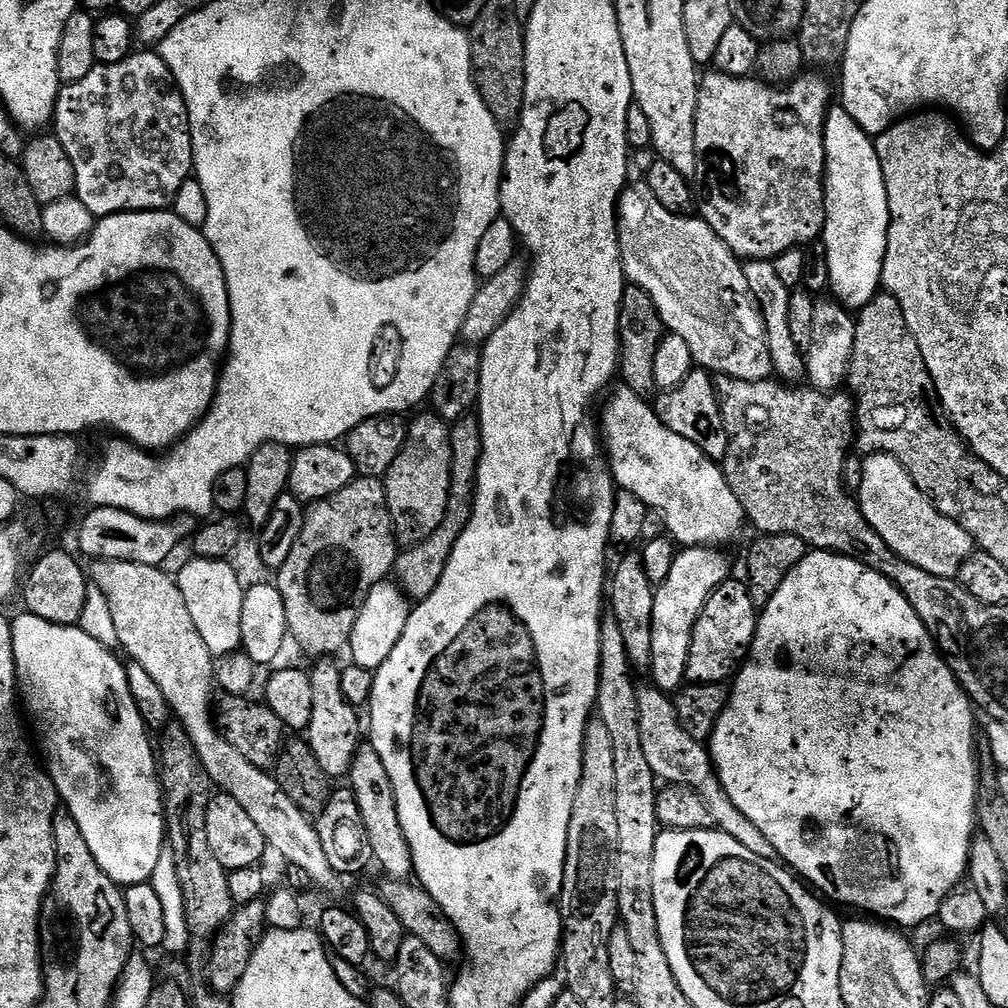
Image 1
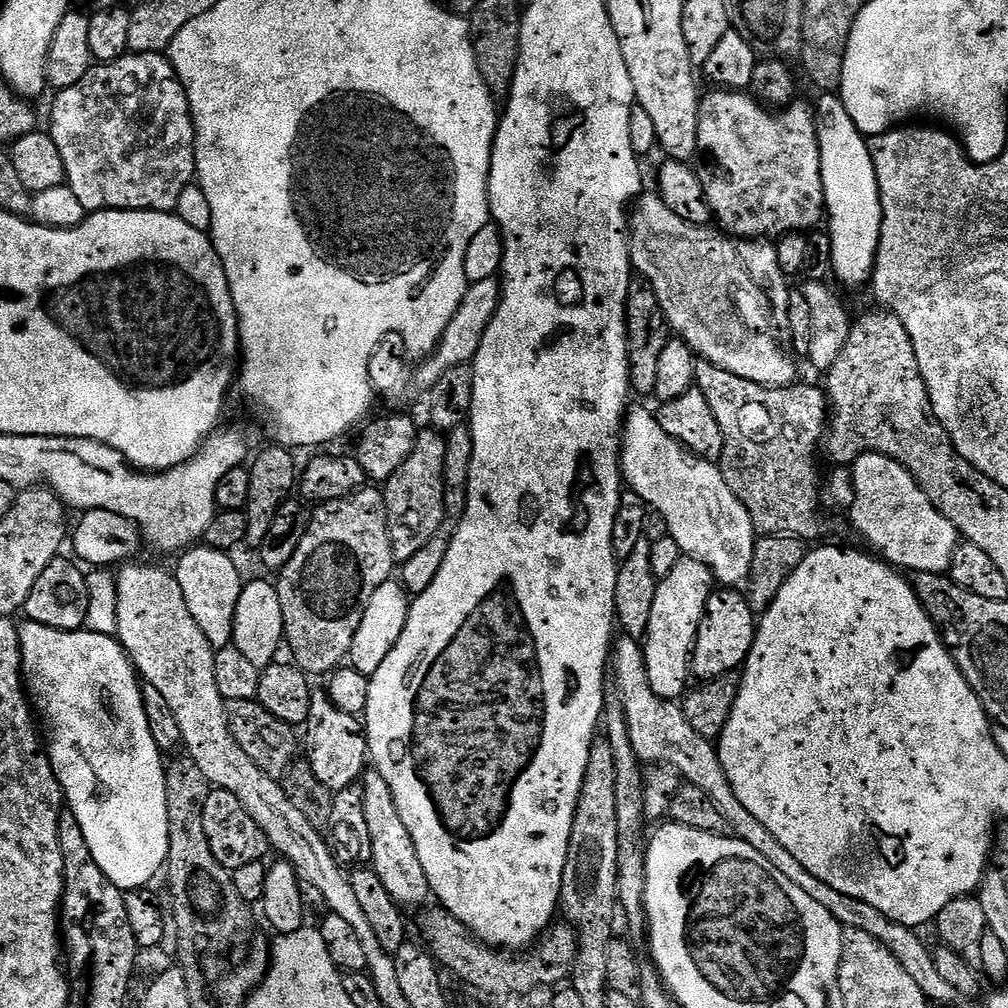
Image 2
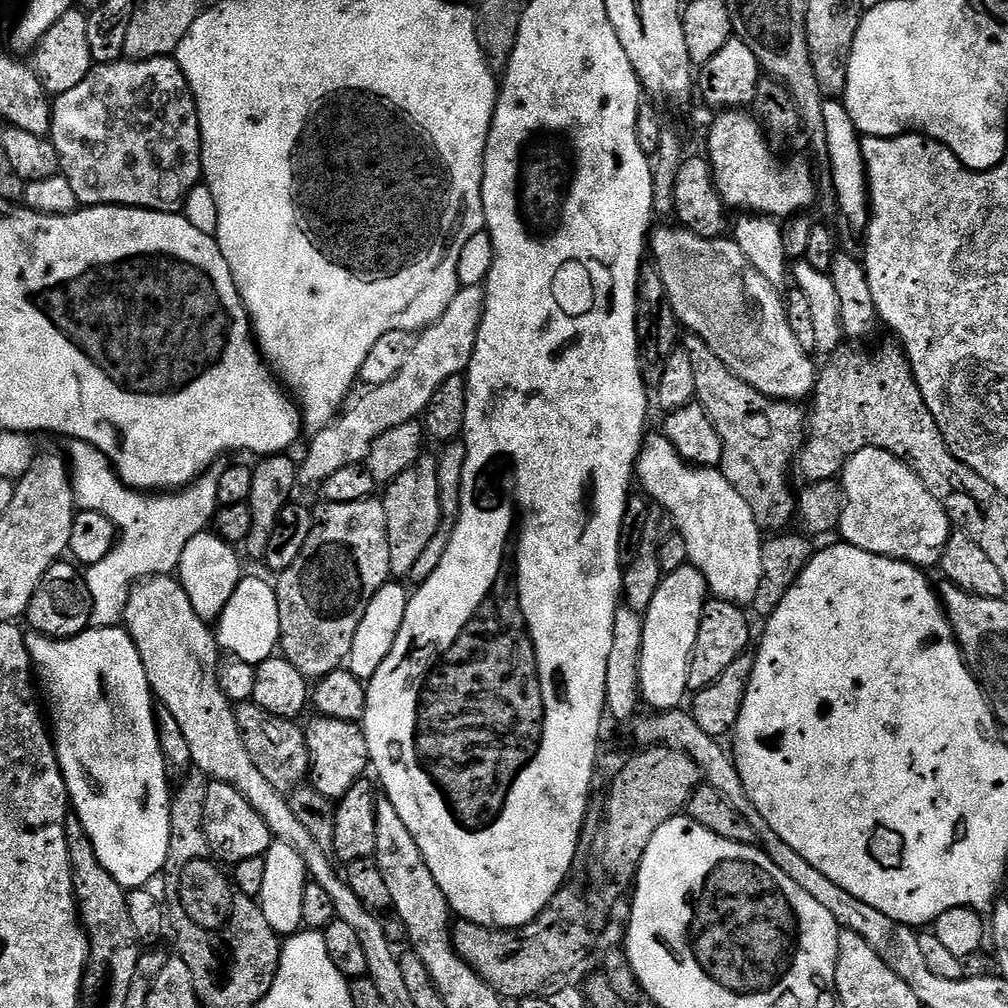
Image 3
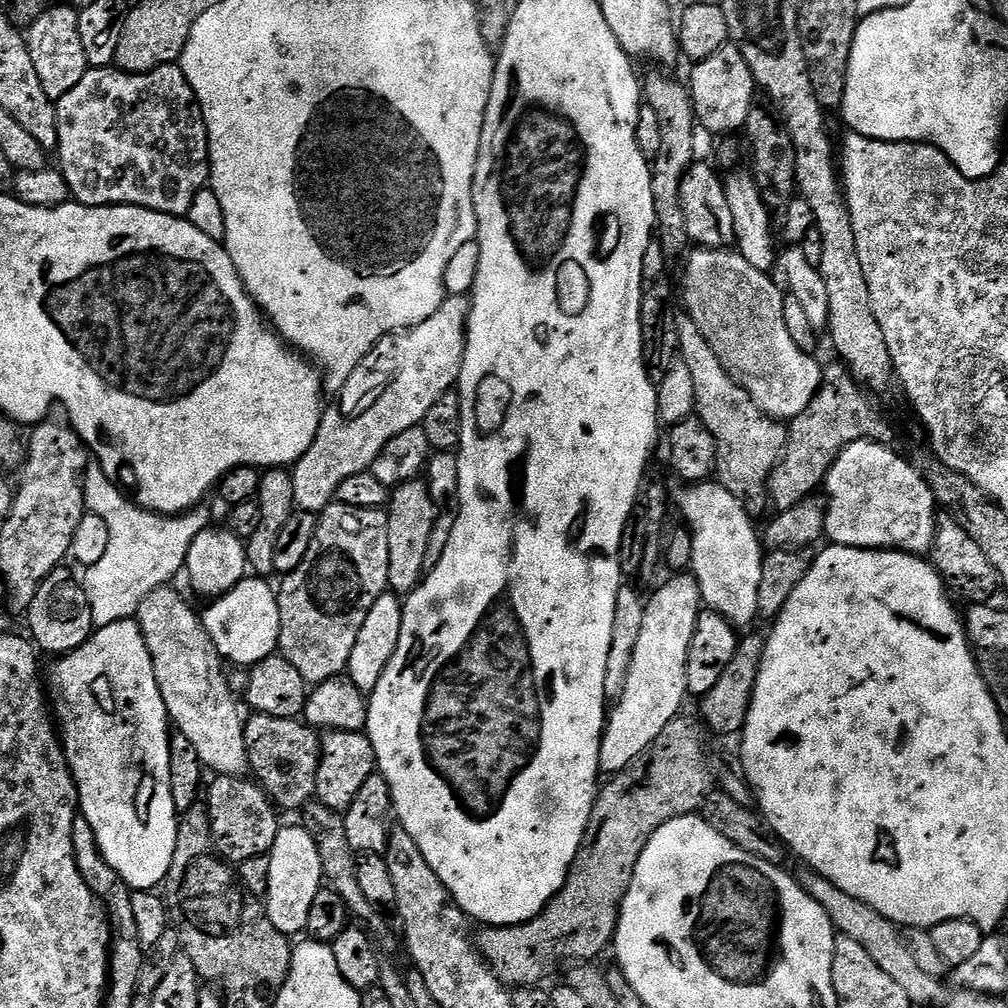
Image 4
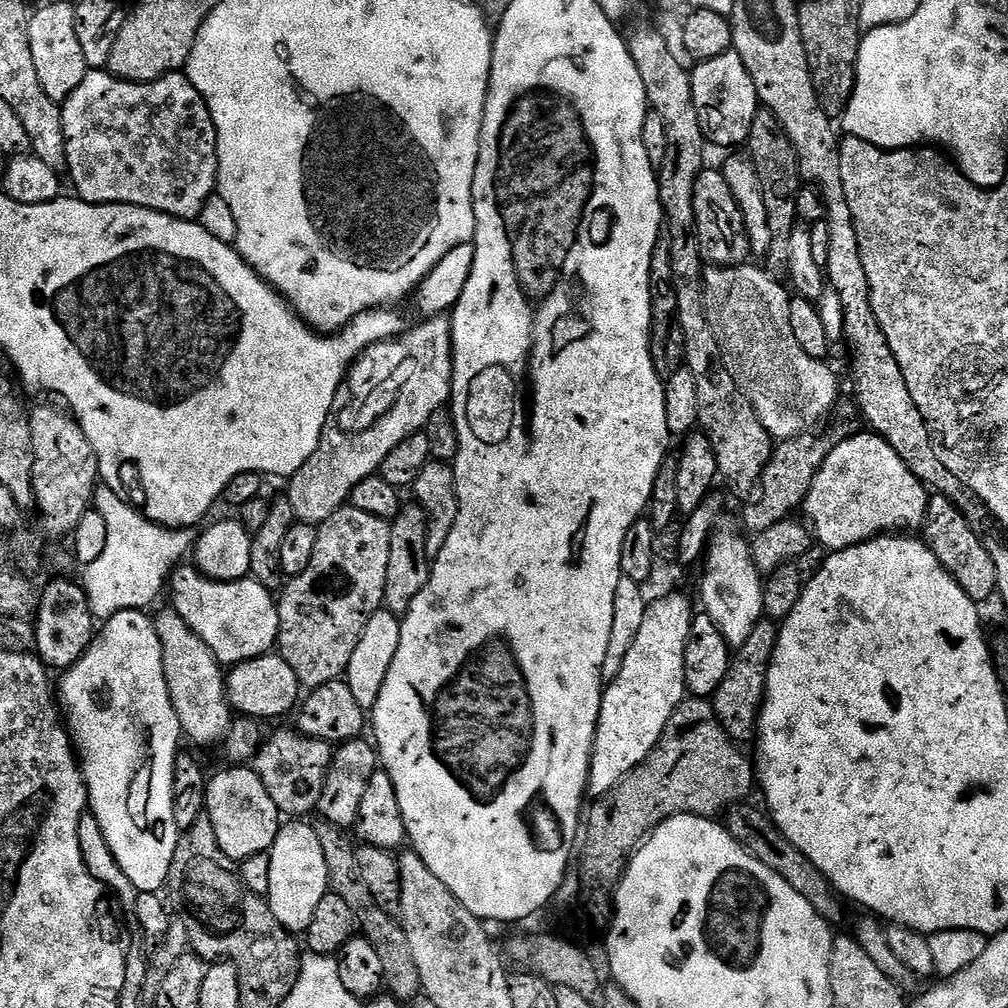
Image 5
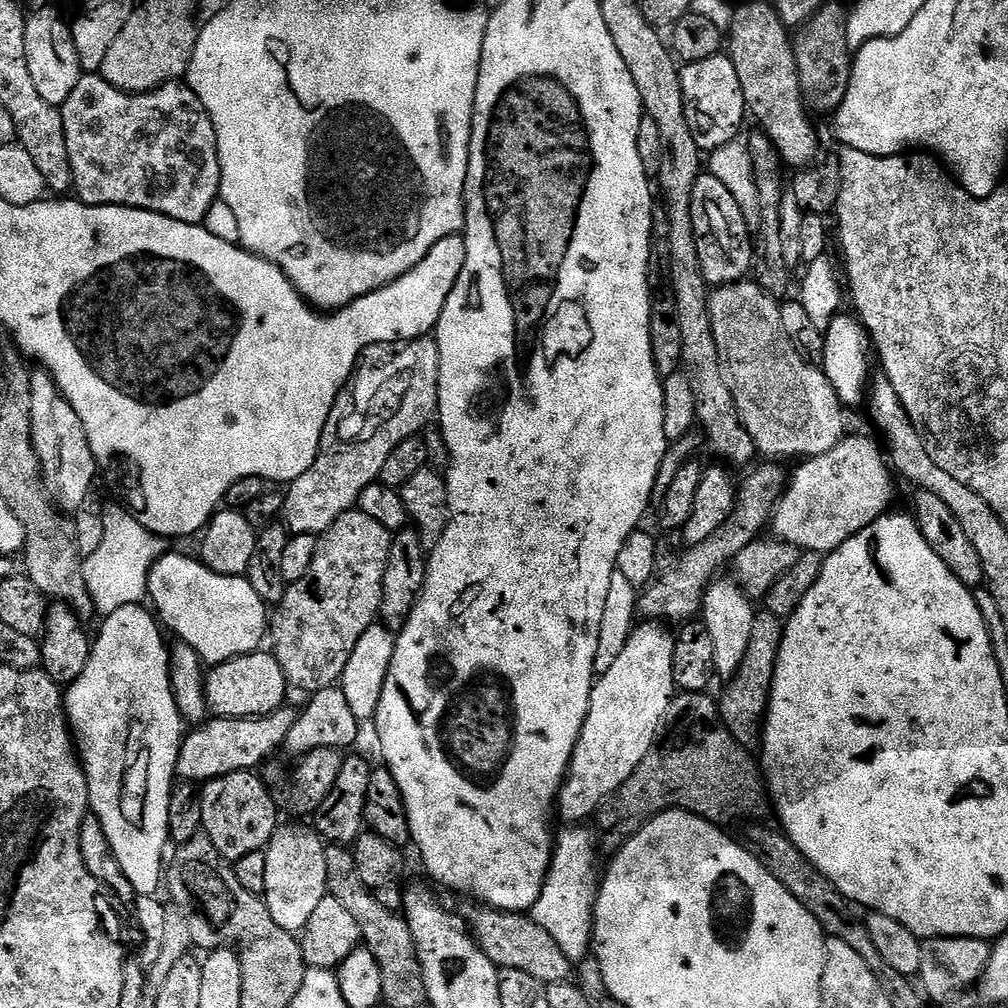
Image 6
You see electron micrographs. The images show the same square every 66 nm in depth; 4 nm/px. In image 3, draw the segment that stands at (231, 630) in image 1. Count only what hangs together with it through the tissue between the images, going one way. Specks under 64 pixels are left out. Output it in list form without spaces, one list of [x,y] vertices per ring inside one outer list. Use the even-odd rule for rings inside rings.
[[[202,531],[186,544],[182,552],[182,561],[177,568],[177,575],[195,613],[204,621],[213,623],[218,620],[222,610],[233,597],[234,590],[244,577],[244,564],[240,562],[239,551],[221,539],[214,532]]]

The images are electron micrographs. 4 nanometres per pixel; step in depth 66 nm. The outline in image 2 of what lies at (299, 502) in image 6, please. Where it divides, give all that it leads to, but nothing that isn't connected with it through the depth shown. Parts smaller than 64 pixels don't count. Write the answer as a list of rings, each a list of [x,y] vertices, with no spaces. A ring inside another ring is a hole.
[[[496,278],[469,284],[468,293],[462,298],[454,318],[450,318],[450,326],[446,326],[442,338],[436,344],[436,349],[433,350],[431,356],[419,361],[420,369],[416,372],[418,387],[431,390],[438,382],[438,378],[446,374],[446,370],[471,365],[476,359],[478,350],[482,346],[484,331],[488,329],[488,323],[492,321],[500,305],[501,287],[501,281]]]

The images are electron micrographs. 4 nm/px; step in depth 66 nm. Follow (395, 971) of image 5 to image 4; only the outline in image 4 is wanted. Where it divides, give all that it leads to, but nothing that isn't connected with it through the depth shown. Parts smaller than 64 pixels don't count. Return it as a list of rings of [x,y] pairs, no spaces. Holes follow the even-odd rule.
[[[319,802],[305,804],[302,815],[304,815],[303,828],[309,832],[310,837],[314,838],[314,843],[318,848],[323,879],[326,881],[327,887],[334,889],[342,898],[342,902],[346,902],[349,913],[355,919],[357,916],[361,920],[357,921],[371,933],[375,943],[381,949],[394,947],[396,940],[398,944],[397,933],[388,927],[382,914],[378,914],[378,910],[374,906],[370,906],[370,902],[366,902],[366,894],[362,894],[362,889],[358,886],[358,878],[356,877],[357,853],[352,851],[350,842],[346,839],[346,822],[343,815],[322,806]]]

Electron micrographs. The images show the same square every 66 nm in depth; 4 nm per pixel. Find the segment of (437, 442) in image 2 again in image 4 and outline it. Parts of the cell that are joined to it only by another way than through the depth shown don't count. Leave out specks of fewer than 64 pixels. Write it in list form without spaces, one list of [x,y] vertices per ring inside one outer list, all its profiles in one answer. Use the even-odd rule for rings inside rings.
[[[417,478],[391,489],[386,511],[390,546],[388,587],[395,595],[404,598],[418,587],[425,575],[426,550],[430,547],[430,534],[436,525],[438,506],[432,500],[427,483]]]

